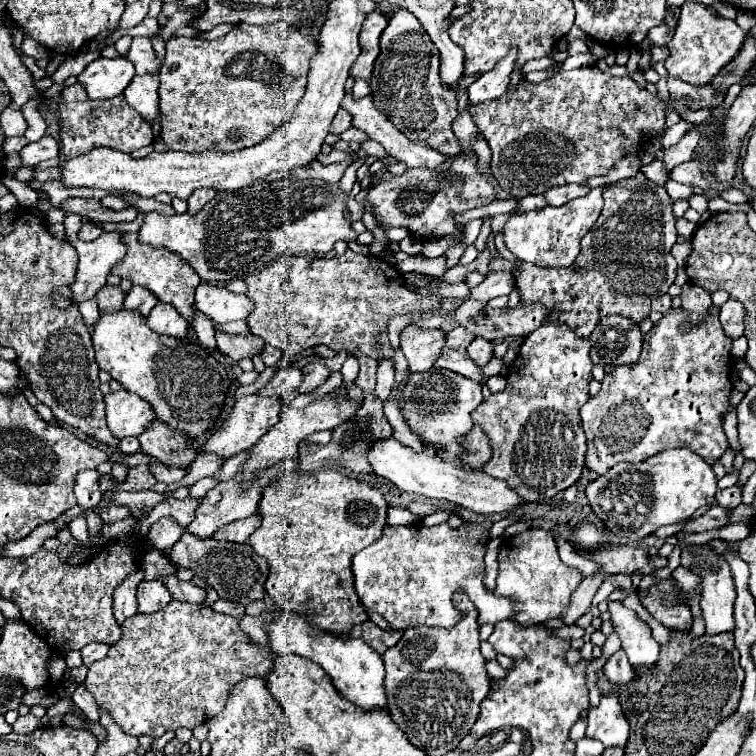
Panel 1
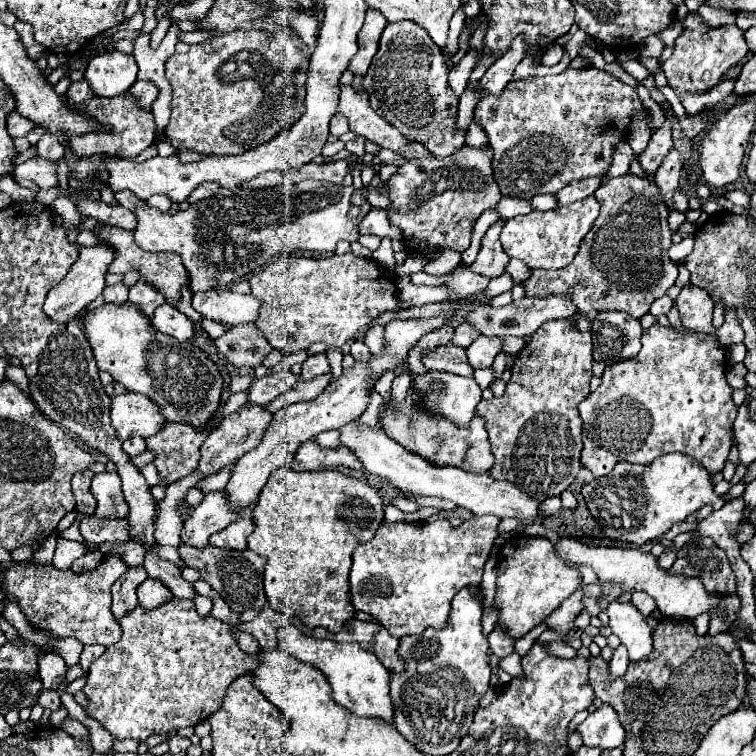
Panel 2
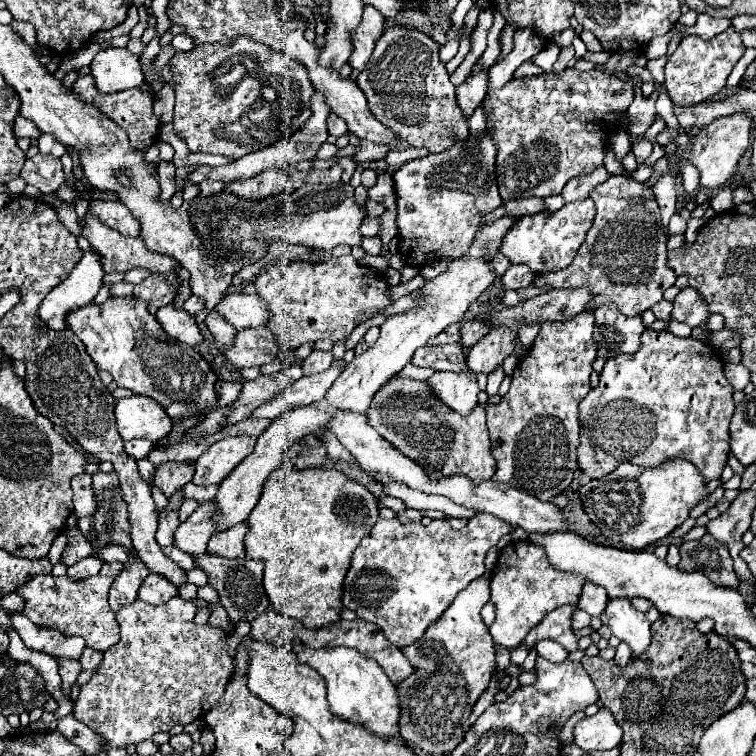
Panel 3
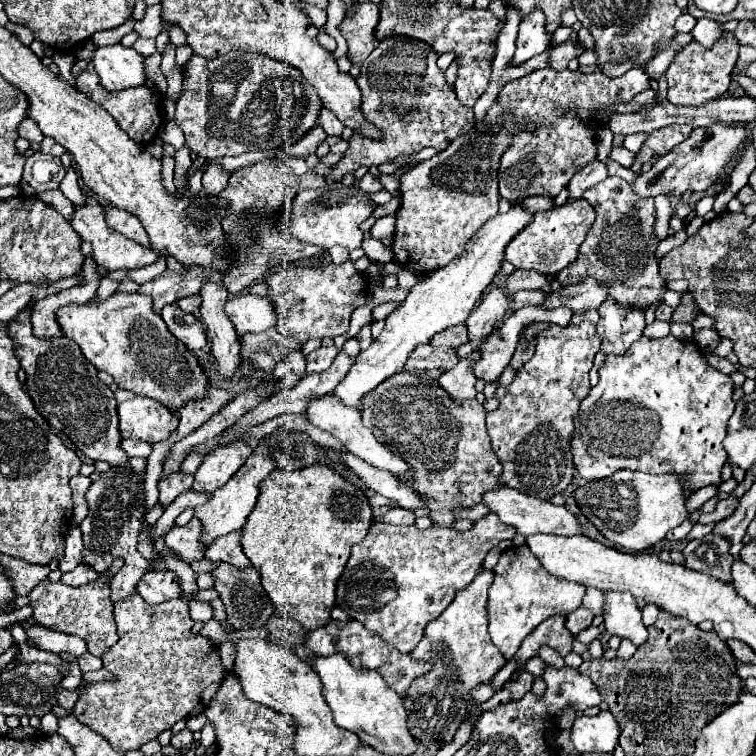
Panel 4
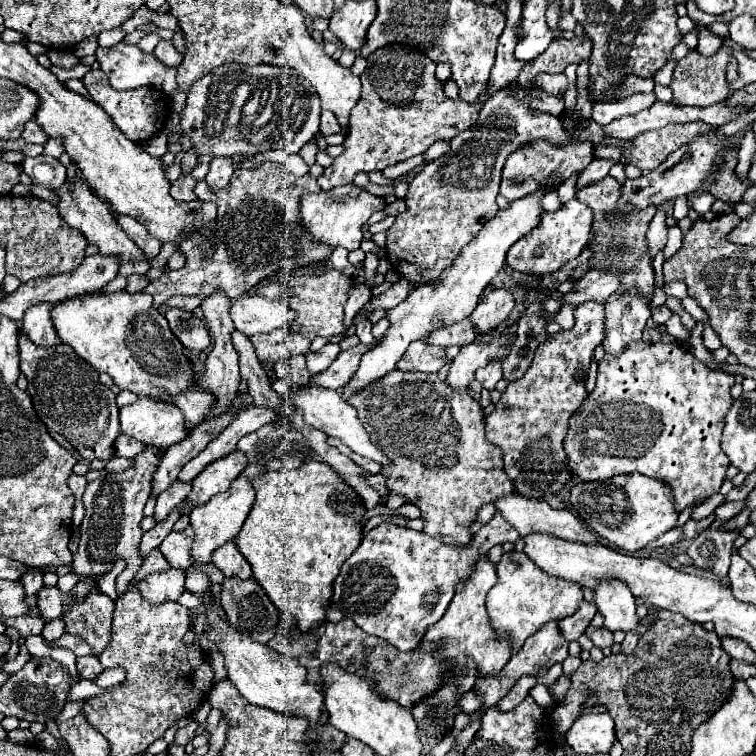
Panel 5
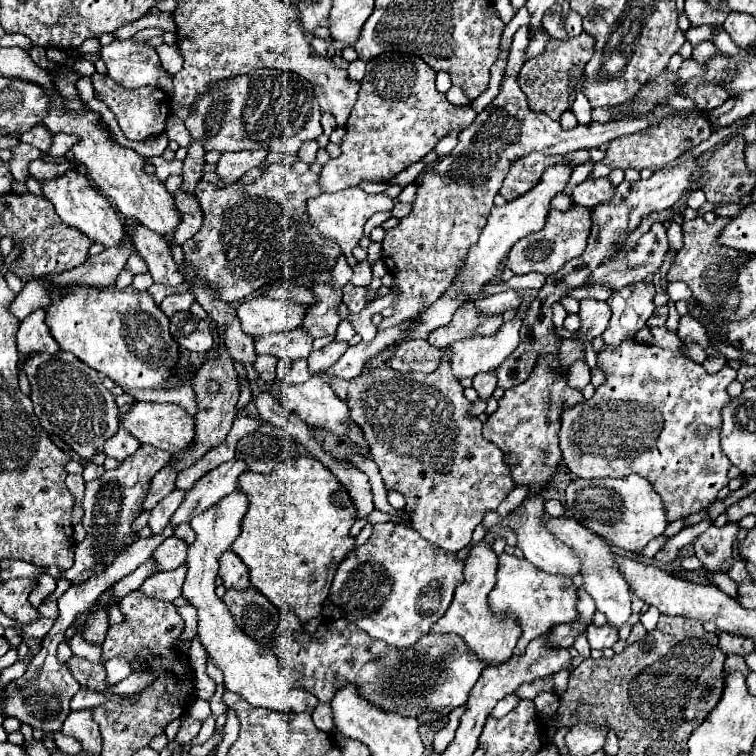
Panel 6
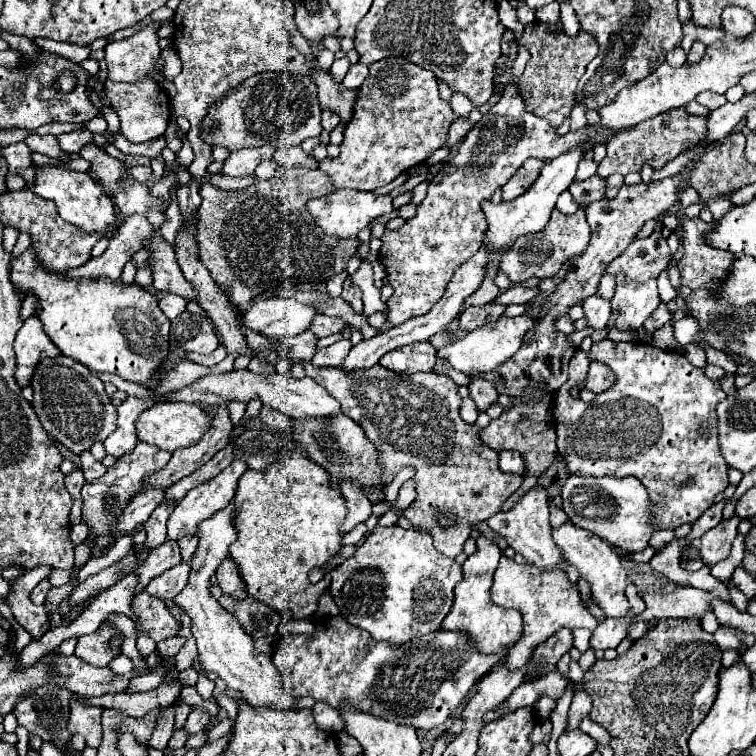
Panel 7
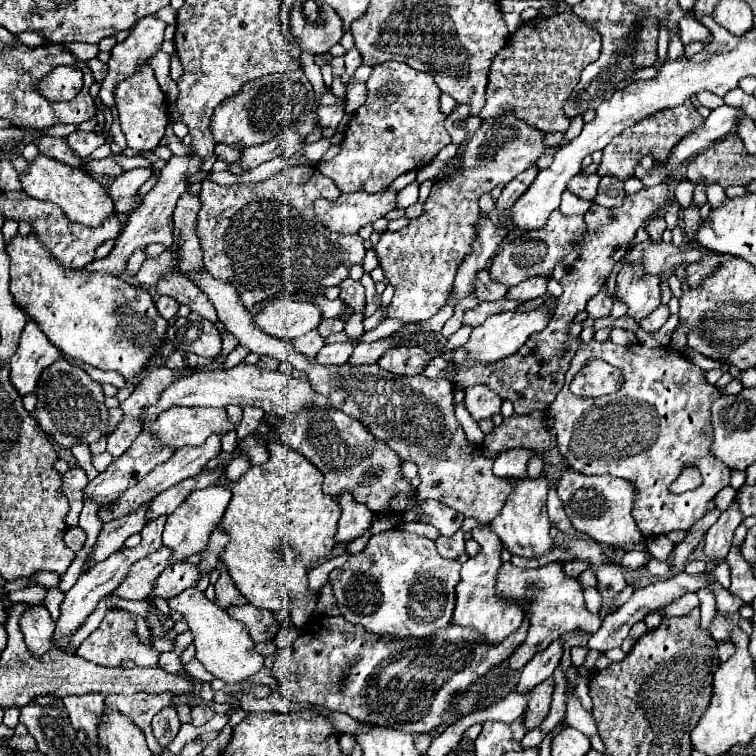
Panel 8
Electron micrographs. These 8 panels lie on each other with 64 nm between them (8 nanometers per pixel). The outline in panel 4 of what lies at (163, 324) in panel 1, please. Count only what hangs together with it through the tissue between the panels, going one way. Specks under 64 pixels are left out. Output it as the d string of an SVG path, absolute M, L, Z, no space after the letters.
M168 304L160 310L162 320L166 322L168 330L182 340L190 350L200 350L206 346L206 332L200 320L196 320L192 314L182 312L176 304Z

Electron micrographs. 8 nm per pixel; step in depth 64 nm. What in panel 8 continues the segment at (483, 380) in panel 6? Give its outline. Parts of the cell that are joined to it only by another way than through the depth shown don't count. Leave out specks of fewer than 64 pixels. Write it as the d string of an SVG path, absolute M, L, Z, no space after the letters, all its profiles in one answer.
M486 384L468 386L464 400L476 422L500 412L500 406L502 406L502 398L496 396L496 392L492 392Z

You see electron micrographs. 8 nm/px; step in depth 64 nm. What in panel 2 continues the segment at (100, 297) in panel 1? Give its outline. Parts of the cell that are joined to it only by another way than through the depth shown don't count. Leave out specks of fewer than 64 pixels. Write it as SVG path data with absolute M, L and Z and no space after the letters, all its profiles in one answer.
M122 282L120 284L114 284L114 286L106 286L104 292L104 302L112 302L112 304L124 304L128 300L128 286L124 286Z

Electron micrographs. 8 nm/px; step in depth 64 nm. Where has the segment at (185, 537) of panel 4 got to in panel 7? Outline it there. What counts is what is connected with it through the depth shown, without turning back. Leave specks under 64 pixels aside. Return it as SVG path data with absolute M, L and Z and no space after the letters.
M166 540L162 546L154 548L148 556L148 560L144 560L144 564L140 564L136 568L136 574L138 574L138 586L136 586L136 592L144 590L144 586L150 582L150 578L170 570L172 566L180 564L182 562L182 556L180 556L180 546L178 542L174 540Z

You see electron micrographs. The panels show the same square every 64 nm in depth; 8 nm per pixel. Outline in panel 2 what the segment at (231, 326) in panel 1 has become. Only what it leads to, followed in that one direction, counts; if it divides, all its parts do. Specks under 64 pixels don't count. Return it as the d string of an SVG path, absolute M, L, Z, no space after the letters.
M204 317L204 320L202 320L202 327L208 332L208 334L210 334L213 340L215 340L217 337L222 336L226 332L229 332L232 329L231 326L214 322L213 320L210 320L206 317Z

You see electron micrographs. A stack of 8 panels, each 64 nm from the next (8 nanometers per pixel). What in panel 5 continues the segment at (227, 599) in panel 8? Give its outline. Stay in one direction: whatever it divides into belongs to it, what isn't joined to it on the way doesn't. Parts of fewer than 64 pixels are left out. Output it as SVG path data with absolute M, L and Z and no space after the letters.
M228 540L226 544L218 546L212 552L212 562L222 570L224 576L238 576L248 578L252 576L252 568L244 556L240 556L240 550L234 540Z

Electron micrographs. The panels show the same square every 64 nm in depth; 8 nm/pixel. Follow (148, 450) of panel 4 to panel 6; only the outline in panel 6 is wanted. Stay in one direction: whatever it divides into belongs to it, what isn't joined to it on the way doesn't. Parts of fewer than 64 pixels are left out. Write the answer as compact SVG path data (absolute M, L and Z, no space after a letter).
M120 426L120 430L116 432L116 436L112 436L112 440L108 440L104 452L106 452L106 456L118 458L118 460L126 460L126 458L132 456L132 452L136 452L138 448L140 448L140 442L138 442L130 432L126 432L126 430Z

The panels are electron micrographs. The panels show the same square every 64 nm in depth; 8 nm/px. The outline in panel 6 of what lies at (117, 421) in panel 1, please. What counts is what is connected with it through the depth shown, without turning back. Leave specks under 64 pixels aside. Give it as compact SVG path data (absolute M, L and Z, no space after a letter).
M136 402L122 418L122 426L128 428L128 432L140 440L142 444L156 446L166 452L176 452L186 448L188 442L194 440L194 416L186 414L176 404L156 404L156 402Z

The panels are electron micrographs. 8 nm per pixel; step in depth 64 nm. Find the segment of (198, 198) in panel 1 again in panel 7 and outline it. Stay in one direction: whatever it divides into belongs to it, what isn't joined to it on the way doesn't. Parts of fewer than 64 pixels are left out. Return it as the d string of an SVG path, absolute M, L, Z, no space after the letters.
M270 144L260 146L260 148L242 148L242 150L230 152L230 156L224 160L222 174L226 174L226 176L246 176L246 174L252 174L254 168L262 160L272 158L272 154L274 154L274 146L270 146Z

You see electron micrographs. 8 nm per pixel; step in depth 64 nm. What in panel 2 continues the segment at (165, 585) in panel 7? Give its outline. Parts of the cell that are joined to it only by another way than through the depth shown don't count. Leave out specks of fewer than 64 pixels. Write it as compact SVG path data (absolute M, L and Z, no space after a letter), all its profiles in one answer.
M146 578L144 584L140 584L140 588L138 588L138 600L144 610L154 610L154 608L166 604L168 600L172 600L172 592L168 592L168 588L164 588L164 584L160 584L160 580Z

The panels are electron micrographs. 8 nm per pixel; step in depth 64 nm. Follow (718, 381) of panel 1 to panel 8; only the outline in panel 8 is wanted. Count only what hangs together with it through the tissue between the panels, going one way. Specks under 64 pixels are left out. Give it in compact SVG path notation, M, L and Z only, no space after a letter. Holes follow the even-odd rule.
M590 342L588 346L580 344L566 373L564 388L558 392L556 400L550 404L550 412L554 416L558 450L560 450L562 458L566 460L566 464L580 474L598 474L598 476L610 474L610 476L630 480L640 494L636 500L634 520L640 522L640 530L644 530L646 536L668 534L672 530L690 530L690 526L706 514L708 502L722 488L726 488L730 484L730 468L724 466L720 460L716 460L716 456L712 456L712 452L710 452L712 440L714 440L710 406L720 396L722 396L722 392L714 384L706 382L704 372L698 366L694 366L684 354L674 352L672 349L649 348L644 344L618 346L612 342ZM594 358L606 360L608 364L618 368L624 376L624 384L620 386L618 392L614 392L610 396L578 400L569 391L569 386L583 365ZM688 466L698 468L704 482L692 492L672 494L668 490L670 484Z

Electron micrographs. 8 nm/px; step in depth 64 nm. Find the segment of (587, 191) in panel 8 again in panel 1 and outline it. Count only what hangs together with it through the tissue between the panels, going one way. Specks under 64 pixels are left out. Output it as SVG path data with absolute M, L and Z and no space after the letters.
M638 172L634 178L610 184L604 190L604 210L590 232L584 236L582 250L574 264L570 264L568 268L540 268L536 264L516 260L516 268L512 274L522 304L540 302L546 308L552 308L546 320L566 324L580 338L588 338L592 330L600 324L600 320L612 314L626 316L634 324L640 324L650 314L652 300L666 294L666 290L674 282L676 260L670 254L676 242L674 222L676 218L672 212L672 198L668 196L666 188L652 184L642 172Z

